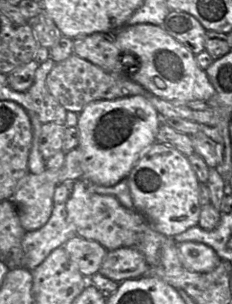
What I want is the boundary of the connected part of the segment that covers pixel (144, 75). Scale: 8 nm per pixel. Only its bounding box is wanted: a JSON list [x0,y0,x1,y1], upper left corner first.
[114,23,215,102]

